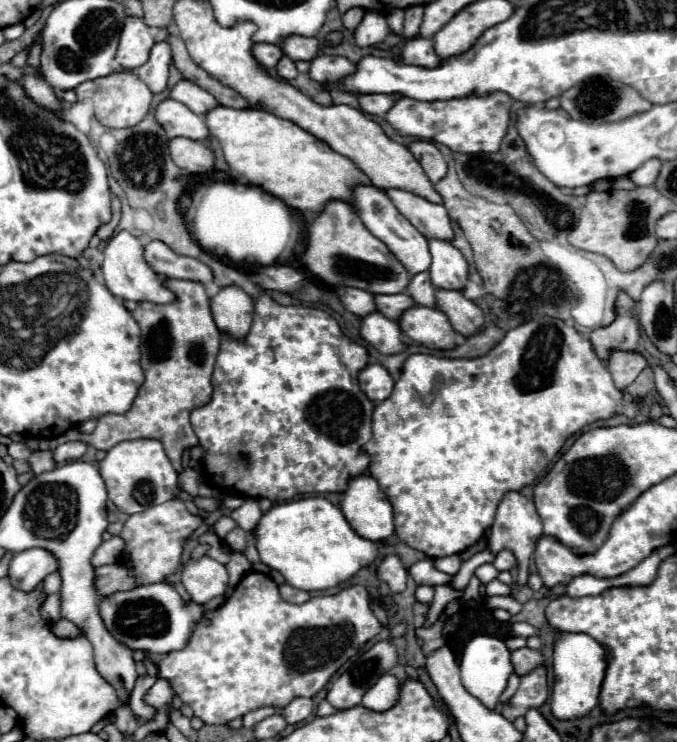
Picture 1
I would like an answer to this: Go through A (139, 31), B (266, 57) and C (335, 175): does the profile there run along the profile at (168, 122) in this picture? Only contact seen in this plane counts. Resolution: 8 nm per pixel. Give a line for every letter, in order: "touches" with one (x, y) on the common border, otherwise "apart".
A: apart
B: apart
C: touches (207, 127)

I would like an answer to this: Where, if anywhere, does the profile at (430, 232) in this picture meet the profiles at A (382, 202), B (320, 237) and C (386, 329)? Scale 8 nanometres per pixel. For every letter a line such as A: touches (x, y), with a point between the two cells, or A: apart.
A: touches (405, 217)
B: apart
C: apart

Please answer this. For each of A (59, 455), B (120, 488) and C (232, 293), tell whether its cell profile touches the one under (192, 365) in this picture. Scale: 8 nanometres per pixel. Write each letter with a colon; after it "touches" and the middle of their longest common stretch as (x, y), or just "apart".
A: touches (69, 441)
B: touches (149, 439)
C: touches (212, 315)

